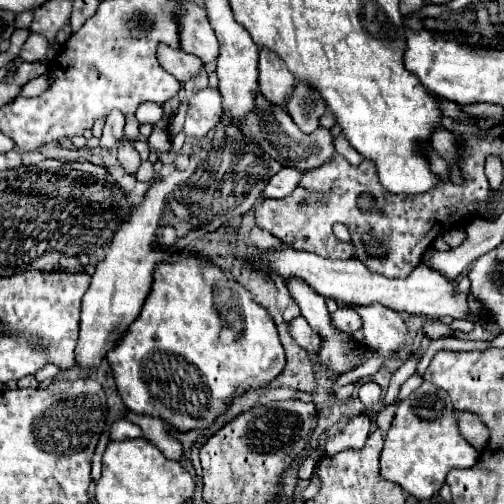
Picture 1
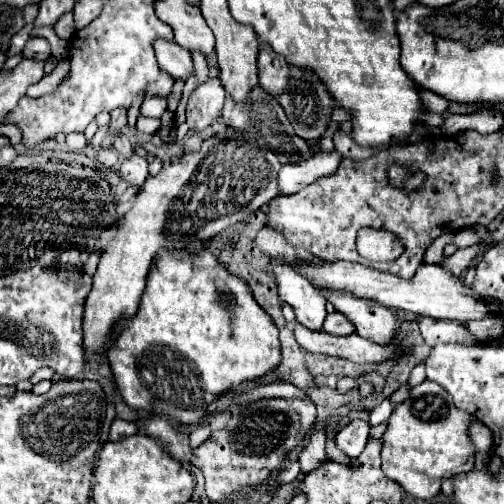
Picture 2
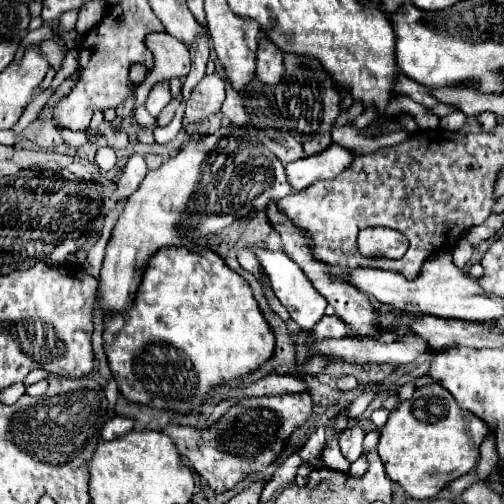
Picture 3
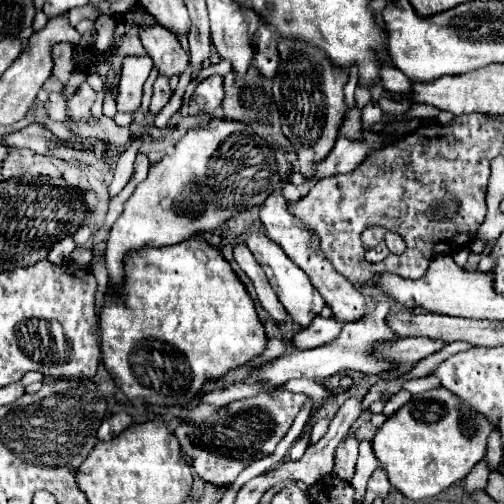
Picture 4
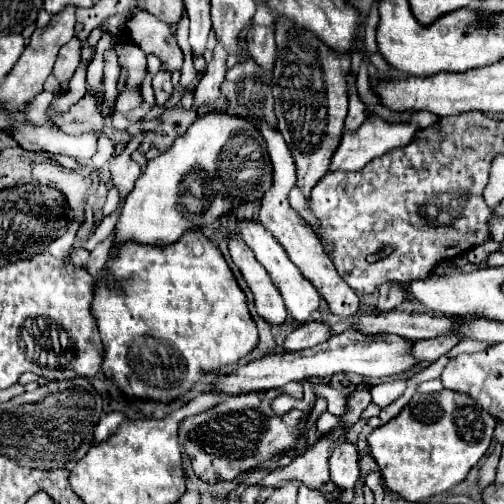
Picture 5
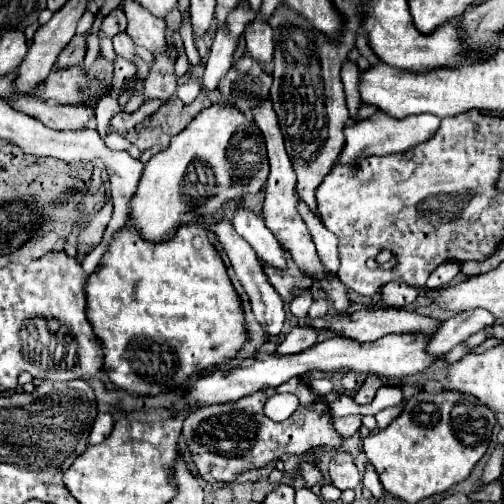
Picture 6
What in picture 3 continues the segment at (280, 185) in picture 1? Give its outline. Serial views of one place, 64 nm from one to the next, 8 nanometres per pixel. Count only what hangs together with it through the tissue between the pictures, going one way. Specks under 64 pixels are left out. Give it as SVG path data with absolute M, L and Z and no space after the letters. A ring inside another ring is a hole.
M330 144L324 152L292 162L286 166L288 182L294 188L294 192L300 192L308 188L310 184L326 178L336 178L340 172L344 172L352 160L356 158L354 152L340 144Z

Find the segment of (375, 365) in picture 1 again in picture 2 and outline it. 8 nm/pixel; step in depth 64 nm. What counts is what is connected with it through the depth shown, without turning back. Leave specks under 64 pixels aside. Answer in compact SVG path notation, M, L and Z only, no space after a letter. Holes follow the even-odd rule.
M322 288L322 294L326 296L328 302L334 304L334 308L340 314L344 314L354 324L358 336L376 340L378 344L386 344L388 340L394 338L398 320L388 308L376 304L374 300L358 298L344 290Z

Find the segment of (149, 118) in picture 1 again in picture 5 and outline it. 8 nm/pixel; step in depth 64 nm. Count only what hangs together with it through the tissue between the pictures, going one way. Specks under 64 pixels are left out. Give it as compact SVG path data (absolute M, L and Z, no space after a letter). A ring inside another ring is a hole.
M162 64L158 74L152 78L152 88L154 88L154 96L156 96L156 102L160 106L166 104L166 98L170 98L170 92L174 90L172 86L172 80L170 80L170 72L166 70L166 66Z

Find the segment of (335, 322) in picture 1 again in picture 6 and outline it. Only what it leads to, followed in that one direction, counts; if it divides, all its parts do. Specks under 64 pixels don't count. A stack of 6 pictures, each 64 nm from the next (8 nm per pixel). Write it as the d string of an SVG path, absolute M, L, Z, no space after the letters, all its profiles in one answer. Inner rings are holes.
M298 324L296 328L292 328L286 336L284 336L284 340L282 340L282 344L276 348L276 354L280 354L280 356L288 356L288 354L300 354L300 352L304 352L306 348L310 348L312 344L316 344L316 336L318 336L318 332L314 330L314 328L308 328L306 324Z

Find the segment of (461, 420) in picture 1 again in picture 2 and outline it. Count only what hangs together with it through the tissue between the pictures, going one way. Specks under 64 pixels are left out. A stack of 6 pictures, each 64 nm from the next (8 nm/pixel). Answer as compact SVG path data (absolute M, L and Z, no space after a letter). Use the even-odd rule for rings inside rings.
M480 422L470 426L470 438L472 438L478 452L492 448L492 432L486 426L482 426Z

